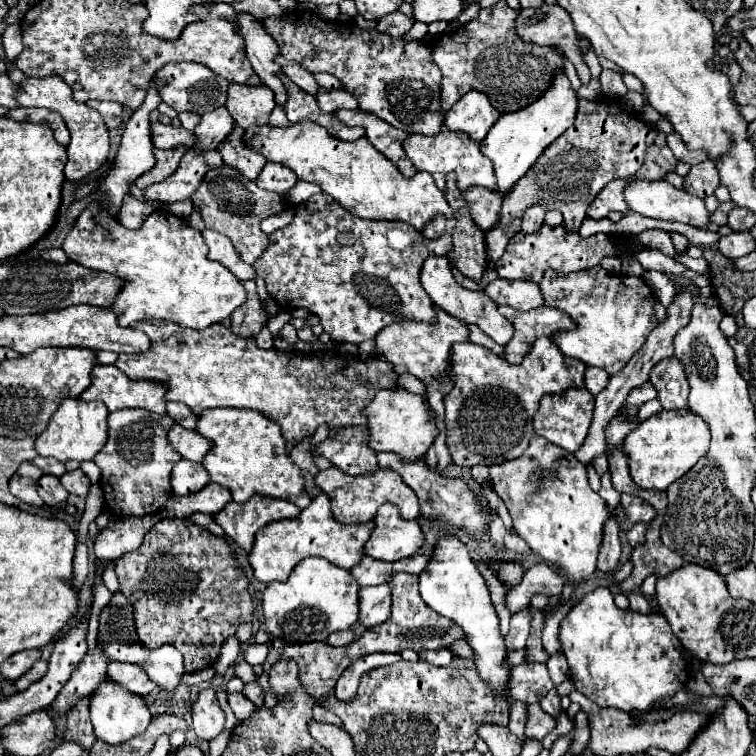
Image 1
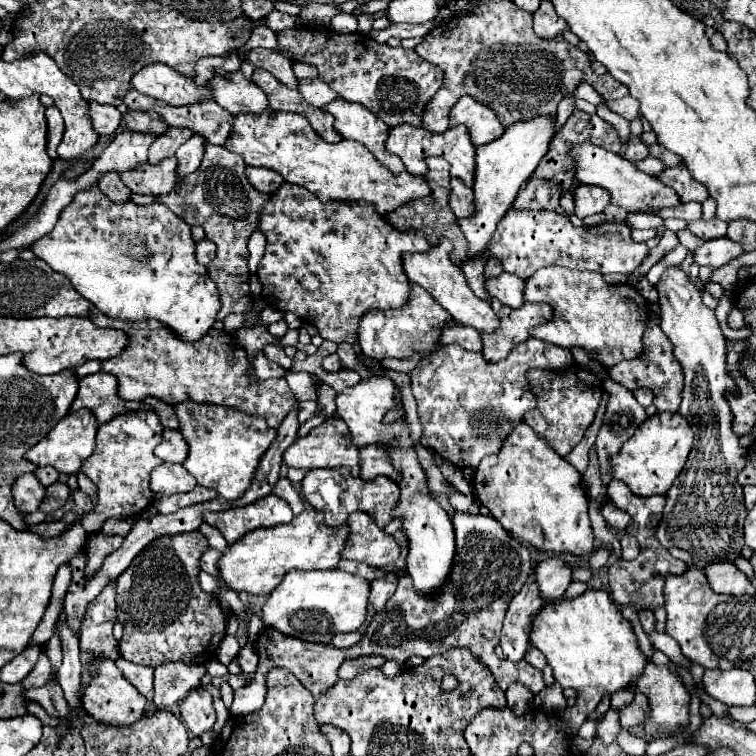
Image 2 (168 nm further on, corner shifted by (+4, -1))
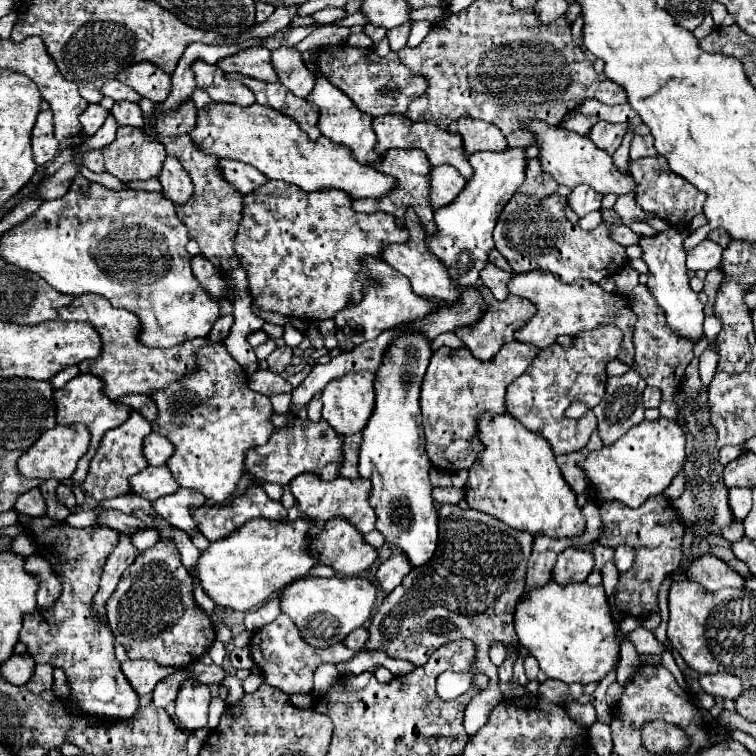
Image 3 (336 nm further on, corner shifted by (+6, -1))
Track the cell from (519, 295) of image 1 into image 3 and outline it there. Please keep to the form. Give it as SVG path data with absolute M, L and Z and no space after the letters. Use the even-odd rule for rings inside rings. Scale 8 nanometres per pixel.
M486 264L486 268L480 272L480 278L484 282L484 286L488 286L494 294L496 300L504 300L504 296L508 296L508 282L512 280L512 272L504 272L492 264Z

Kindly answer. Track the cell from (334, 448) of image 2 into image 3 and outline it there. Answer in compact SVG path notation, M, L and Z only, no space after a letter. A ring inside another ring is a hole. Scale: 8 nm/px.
M282 420L280 430L274 432L264 446L256 446L246 452L246 470L254 474L258 480L274 484L290 484L298 474L304 472L316 472L322 480L334 480L340 476L338 472L342 468L342 462L342 438L326 420L296 420L292 428L284 428Z

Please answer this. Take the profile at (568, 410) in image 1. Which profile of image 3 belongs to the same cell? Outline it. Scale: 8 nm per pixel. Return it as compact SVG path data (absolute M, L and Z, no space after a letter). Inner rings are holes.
M608 324L608 328L598 328L596 332L582 332L578 338L574 338L574 346L570 348L552 344L540 350L526 372L508 386L508 412L528 430L546 438L556 456L582 450L590 434L596 430L596 416L592 410L604 398L608 380L606 362L618 356L620 336L622 332L614 324ZM574 400L588 404L588 412L578 420L572 420L564 414Z

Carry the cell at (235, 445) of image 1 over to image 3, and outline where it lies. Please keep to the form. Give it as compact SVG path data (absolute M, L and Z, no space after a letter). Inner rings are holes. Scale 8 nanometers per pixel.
M216 342L200 350L198 370L194 374L186 376L176 384L170 384L160 392L154 392L152 398L156 400L156 406L160 412L160 416L156 418L156 424L152 424L154 430L166 436L176 446L176 452L166 464L176 476L176 482L180 482L180 486L184 488L202 492L206 498L214 502L224 502L236 490L236 484L244 474L246 452L250 448L266 444L268 436L274 430L274 424L272 424L274 410L268 396L262 396L250 390L248 380L244 378L242 366L226 352L226 346L222 342Z

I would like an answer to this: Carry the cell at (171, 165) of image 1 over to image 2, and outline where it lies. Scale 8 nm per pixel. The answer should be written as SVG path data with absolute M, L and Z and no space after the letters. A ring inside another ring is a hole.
M170 126L162 136L158 136L154 140L154 144L150 146L150 154L148 154L148 162L150 164L158 164L160 160L174 156L174 152L178 150L178 146L182 146L194 132L188 128L174 128Z

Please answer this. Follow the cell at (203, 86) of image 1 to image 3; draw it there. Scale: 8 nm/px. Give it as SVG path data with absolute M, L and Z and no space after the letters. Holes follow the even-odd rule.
M146 62L126 68L118 76L118 80L132 86L142 98L148 98L154 104L164 102L172 90L170 74L160 72L160 68L156 68L156 64L146 64Z

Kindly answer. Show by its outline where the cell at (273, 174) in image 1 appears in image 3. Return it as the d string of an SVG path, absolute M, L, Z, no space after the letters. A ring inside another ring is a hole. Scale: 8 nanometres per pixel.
M220 160L220 168L224 172L224 178L242 194L250 194L268 182L268 178L262 176L260 170L248 164L240 164L238 160Z

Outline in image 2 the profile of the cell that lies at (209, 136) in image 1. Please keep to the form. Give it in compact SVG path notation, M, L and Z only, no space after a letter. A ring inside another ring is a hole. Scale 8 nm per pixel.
M194 134L186 144L182 144L182 148L178 148L178 152L176 152L178 178L192 174L200 166L200 160L204 156L204 144L206 144L206 140L202 136Z

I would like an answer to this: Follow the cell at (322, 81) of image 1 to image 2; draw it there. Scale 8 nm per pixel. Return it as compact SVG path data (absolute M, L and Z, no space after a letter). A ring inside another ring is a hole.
M298 60L292 62L292 70L294 70L294 74L296 74L298 80L302 80L302 78L316 78L316 76L318 76L318 72L316 72L314 66L310 66L310 64L300 64Z

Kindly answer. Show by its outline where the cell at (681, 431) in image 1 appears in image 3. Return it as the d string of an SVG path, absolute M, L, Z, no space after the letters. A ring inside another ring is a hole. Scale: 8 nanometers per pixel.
M660 416L658 420L644 420L640 426L632 428L630 432L626 432L620 440L616 440L616 444L602 448L598 452L588 452L584 464L584 472L590 480L590 486L594 490L594 500L598 502L622 502L630 508L636 508L640 504L644 504L650 496L662 494L674 480L674 476L682 470L686 460L686 436L684 430L680 428L680 424L676 420L668 420L664 416Z

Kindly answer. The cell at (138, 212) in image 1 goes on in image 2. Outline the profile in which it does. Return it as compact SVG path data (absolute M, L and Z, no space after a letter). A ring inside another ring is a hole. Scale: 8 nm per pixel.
M116 172L102 174L100 180L98 180L98 186L114 202L126 202L126 200L130 200L130 190L122 184L122 180L120 180L120 176Z

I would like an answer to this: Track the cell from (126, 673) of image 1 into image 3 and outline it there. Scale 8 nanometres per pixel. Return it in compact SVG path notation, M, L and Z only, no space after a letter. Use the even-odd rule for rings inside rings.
M126 660L122 662L122 672L128 678L128 682L132 684L132 688L144 696L150 694L154 690L154 686L170 676L172 672L176 672L178 668L160 668L160 664L150 662L150 660Z

